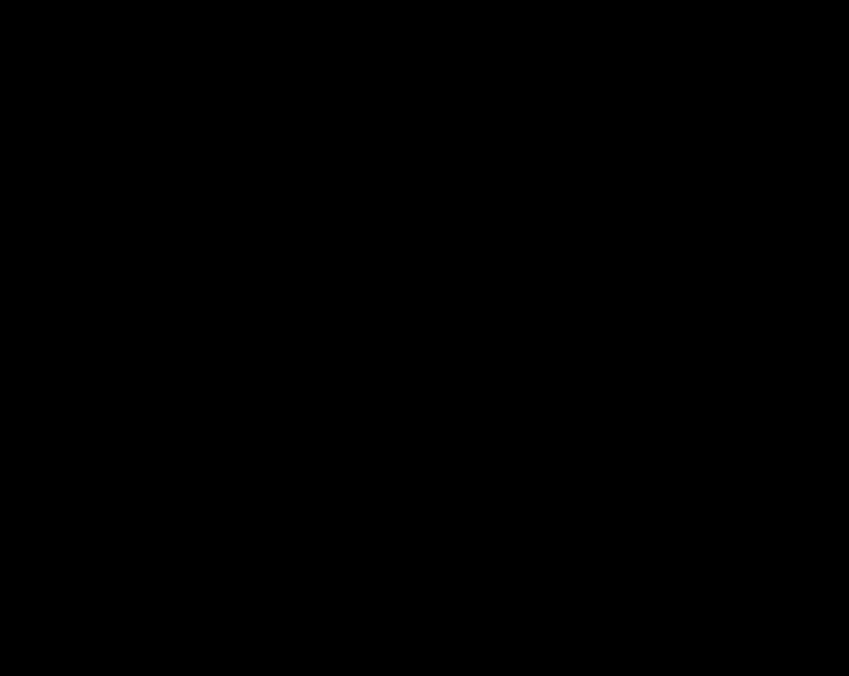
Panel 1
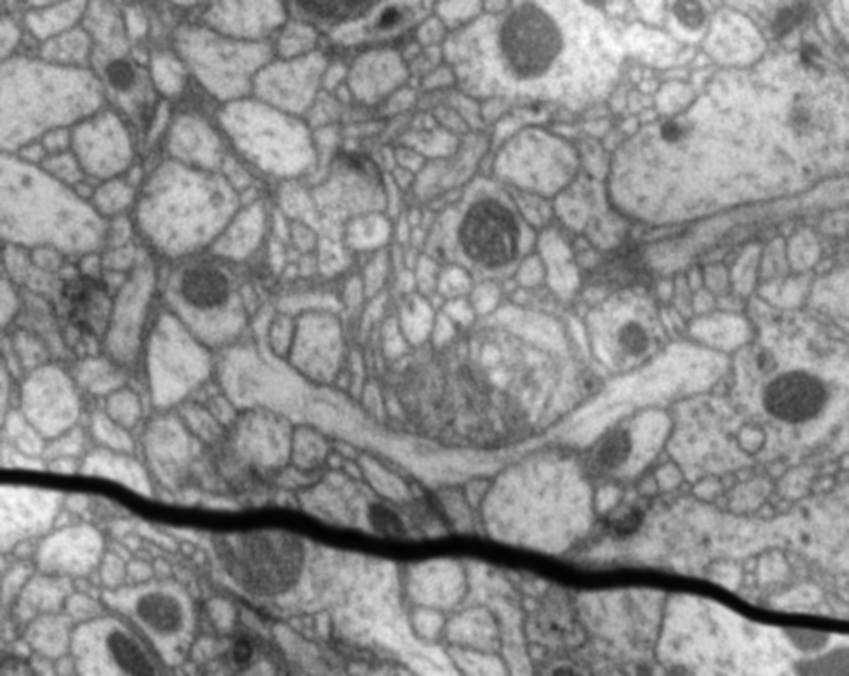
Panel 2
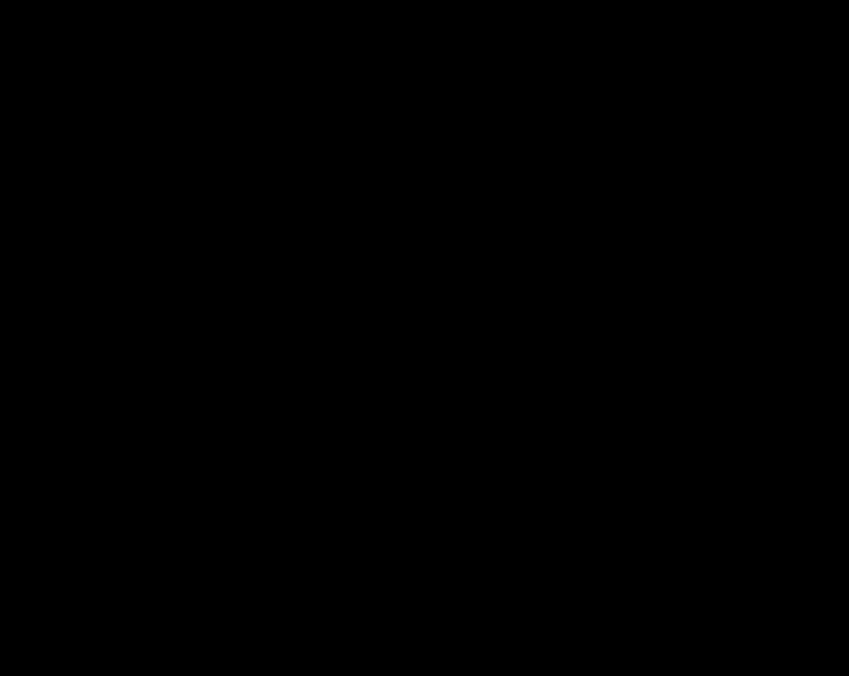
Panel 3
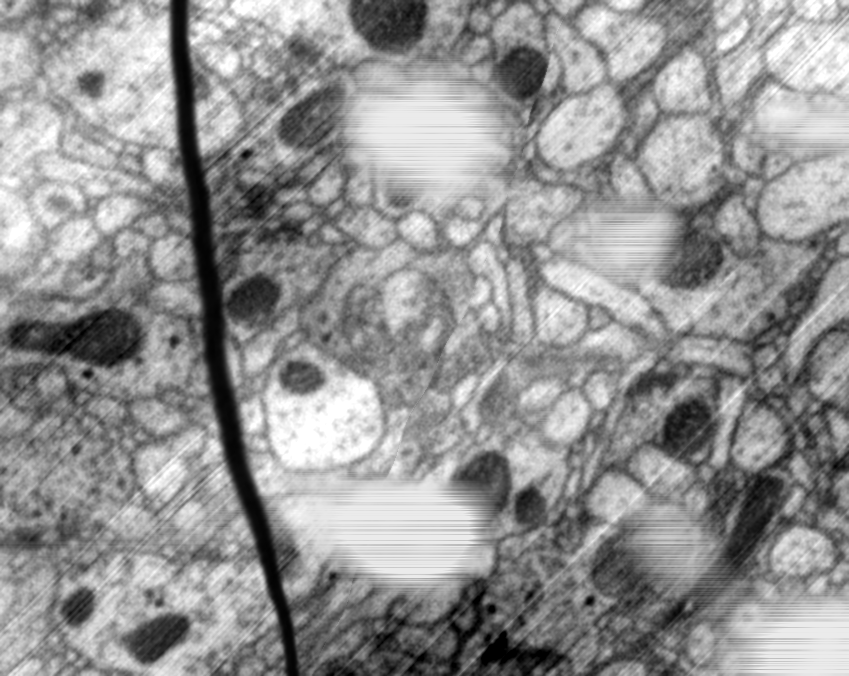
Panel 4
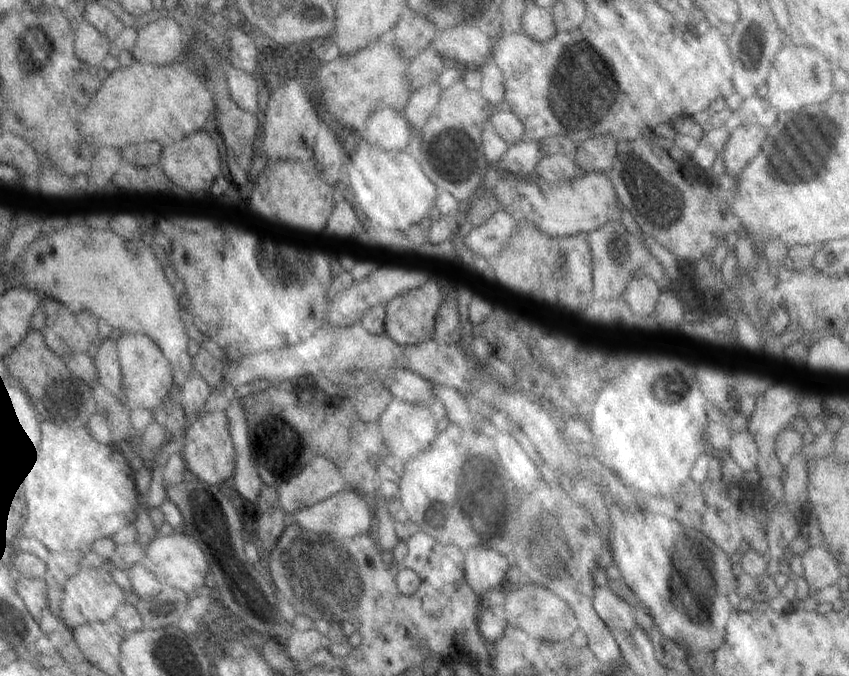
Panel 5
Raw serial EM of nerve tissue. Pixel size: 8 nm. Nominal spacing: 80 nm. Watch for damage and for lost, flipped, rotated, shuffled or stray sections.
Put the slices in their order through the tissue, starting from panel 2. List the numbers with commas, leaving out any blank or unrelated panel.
2, 4, 5

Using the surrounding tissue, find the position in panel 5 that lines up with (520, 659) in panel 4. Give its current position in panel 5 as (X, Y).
(439, 675)

